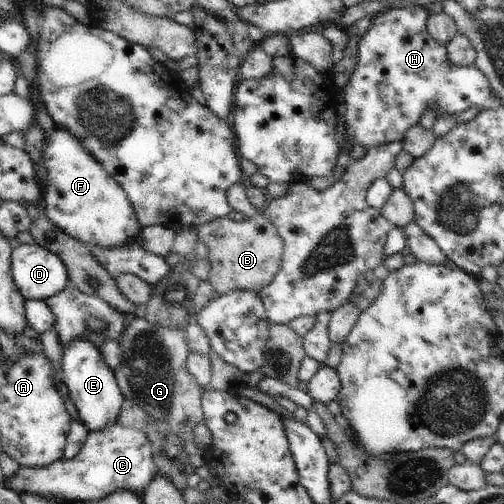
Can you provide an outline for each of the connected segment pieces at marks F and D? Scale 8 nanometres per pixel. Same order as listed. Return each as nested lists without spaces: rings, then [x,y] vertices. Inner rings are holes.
[[[54,126],[51,136],[46,138],[47,144],[43,157],[47,166],[47,184],[43,200],[48,220],[90,248],[123,248],[131,241],[136,241],[143,226],[139,223],[136,211],[124,189],[107,173],[107,170],[102,168],[97,160],[94,160],[94,157],[83,147],[77,136]]]
[[[34,241],[14,246],[11,269],[14,282],[26,301],[45,301],[62,292],[70,281],[60,257]]]

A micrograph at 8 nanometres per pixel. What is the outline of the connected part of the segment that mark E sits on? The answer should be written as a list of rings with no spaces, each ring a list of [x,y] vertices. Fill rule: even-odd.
[[[71,341],[62,362],[61,380],[69,388],[69,397],[76,407],[80,422],[89,432],[102,431],[108,425],[116,425],[125,398],[115,372],[102,360],[100,349],[90,344],[90,341]]]

